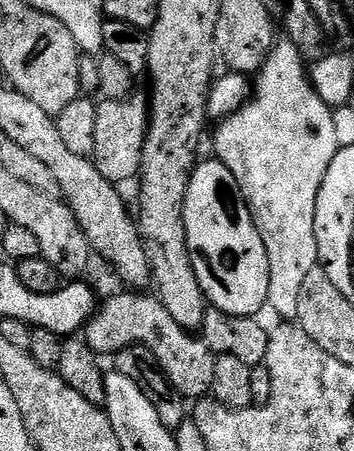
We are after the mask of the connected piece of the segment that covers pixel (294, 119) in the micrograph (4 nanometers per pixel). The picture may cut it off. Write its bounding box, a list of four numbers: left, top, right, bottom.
[213,38,337,318]

